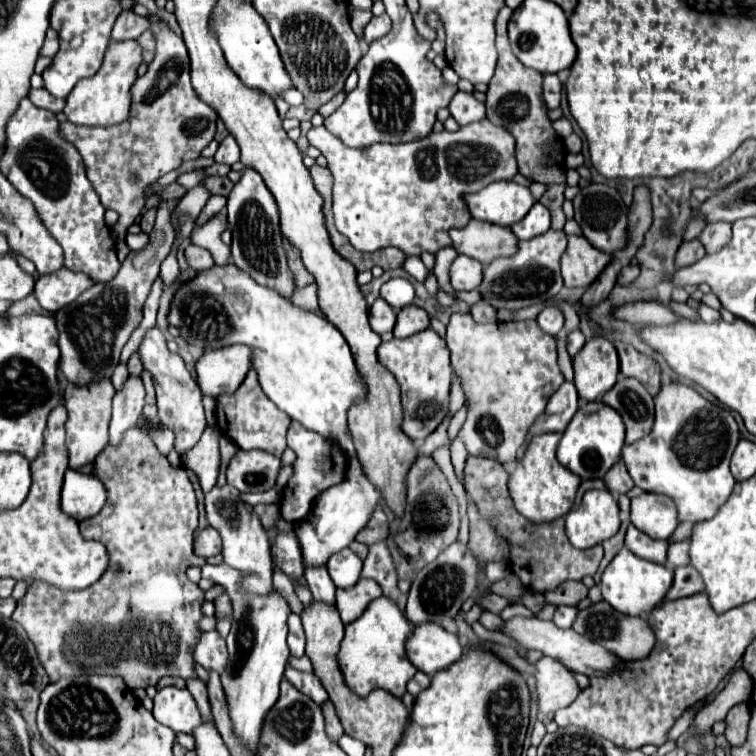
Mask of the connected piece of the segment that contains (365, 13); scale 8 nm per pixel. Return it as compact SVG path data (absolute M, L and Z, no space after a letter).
M354 10L350 15L350 24L354 33L362 40L363 29L372 18L370 10Z

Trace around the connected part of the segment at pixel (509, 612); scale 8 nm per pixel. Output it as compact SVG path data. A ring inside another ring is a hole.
M508 604L502 612L500 612L500 618L502 620L510 620L512 616L532 616L532 612L528 608L524 608L522 604Z

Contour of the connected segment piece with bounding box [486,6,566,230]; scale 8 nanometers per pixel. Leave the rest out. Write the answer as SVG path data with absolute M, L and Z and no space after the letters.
M504 6L496 16L496 50L498 50L498 66L496 72L488 84L486 92L486 116L492 124L506 128L516 138L516 160L518 170L528 180L548 184L546 194L540 198L540 202L550 210L552 214L552 230L562 230L566 216L562 212L564 202L564 188L566 188L566 176L564 176L564 144L558 138L558 134L552 128L552 122L548 120L548 110L542 102L542 74L526 68L516 60L516 56L510 50L508 36L506 36L506 24L512 16L512 10Z

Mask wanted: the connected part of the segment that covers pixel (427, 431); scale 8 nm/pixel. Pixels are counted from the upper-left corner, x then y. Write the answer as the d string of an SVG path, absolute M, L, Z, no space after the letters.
M426 328L404 340L392 338L390 342L382 342L378 348L378 360L382 366L386 366L394 374L394 378L400 384L402 406L404 406L402 432L410 440L416 440L416 442L424 440L442 424L448 412L448 390L452 380L452 366L450 366L450 352L446 342L432 328Z

